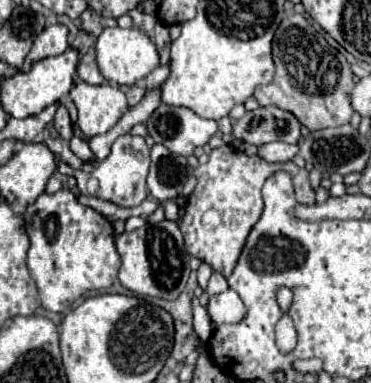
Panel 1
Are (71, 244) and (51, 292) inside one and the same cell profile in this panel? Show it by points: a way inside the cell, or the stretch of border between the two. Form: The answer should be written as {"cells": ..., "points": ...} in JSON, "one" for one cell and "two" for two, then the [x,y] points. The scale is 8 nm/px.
{"cells":"one","points":[[68,274],[59,284]]}

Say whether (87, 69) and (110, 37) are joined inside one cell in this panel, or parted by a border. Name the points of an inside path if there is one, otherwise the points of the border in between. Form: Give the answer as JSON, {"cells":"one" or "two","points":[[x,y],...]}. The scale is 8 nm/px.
{"cells":"two","points":[[94,47],[97,66],[99,67],[99,72],[101,73],[101,76],[105,78],[106,83]]}

